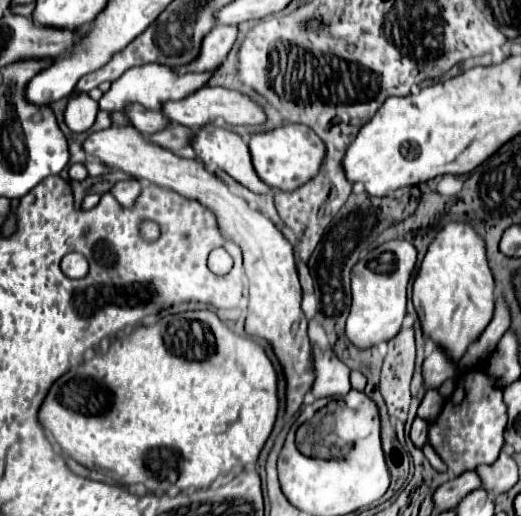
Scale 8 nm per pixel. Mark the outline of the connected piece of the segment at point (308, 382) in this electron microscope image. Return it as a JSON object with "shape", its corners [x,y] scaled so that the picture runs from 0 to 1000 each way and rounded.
{"shape":[[[213,244],[205,252],[179,256],[163,271],[159,287],[167,298],[186,302],[198,318],[236,329],[263,349],[336,368],[351,384],[378,388],[413,415],[424,457],[436,457],[436,465],[451,469],[466,484],[466,523],[478,539],[478,609],[470,620],[470,643],[478,651],[505,655],[524,671],[551,744],[547,810],[562,806],[578,791],[582,767],[601,748],[605,717],[597,702],[597,663],[589,655],[589,616],[578,601],[578,550],[570,539],[559,469],[516,422],[482,407],[466,384],[451,380],[424,345],[393,326],[393,318],[382,318],[374,306],[344,306],[332,295],[286,275],[267,256],[255,256],[248,244]]]}

